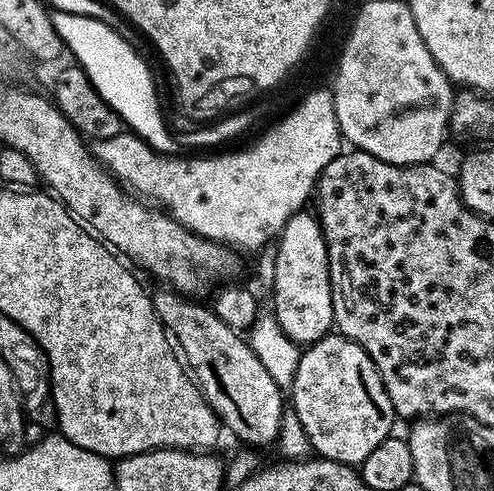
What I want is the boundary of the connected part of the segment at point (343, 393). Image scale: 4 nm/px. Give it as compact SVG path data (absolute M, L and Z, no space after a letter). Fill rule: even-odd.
M339 335L323 337L301 352L290 390L290 409L298 415L321 458L353 467L359 467L366 455L388 438L393 432L392 421L397 420L370 355L358 343Z

